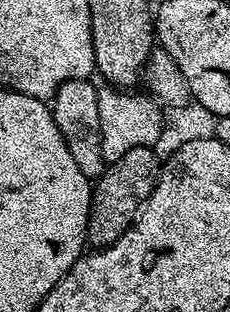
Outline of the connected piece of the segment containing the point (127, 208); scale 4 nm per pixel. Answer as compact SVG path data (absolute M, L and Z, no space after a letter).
M134 147L134 151L126 151L122 159L111 162L103 175L95 178L86 238L89 246L103 247L114 243L132 226L142 202L152 194L160 177L162 161L156 158L156 152L155 148Z

